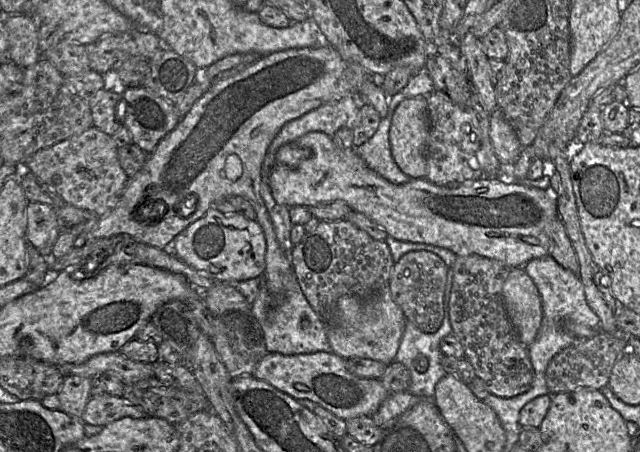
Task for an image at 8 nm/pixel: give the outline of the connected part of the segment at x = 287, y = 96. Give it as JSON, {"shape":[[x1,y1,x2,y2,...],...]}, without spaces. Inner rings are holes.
{"shape":[[331,45,320,48,297,48,274,52,259,58,242,71,213,84,168,133,147,155,143,167,133,176,128,177,126,185,116,206,104,216,98,218,96,225,87,233,74,235,61,232,57,236,51,251,51,256,59,258,68,253,74,246,83,245,85,239,98,237,115,237,128,235,133,240,160,250,172,251,174,238,187,226,202,217,210,207,221,198,238,196,248,200,256,213,256,221,263,229,266,239,266,268,263,274,265,287,273,295,286,291,286,283,292,268,289,254,285,252,276,237,274,226,265,203,261,197,262,164,267,149,280,129,289,121,294,120,319,106,342,99,348,95,359,94,365,81,373,78,360,65,344,60],[237,155,242,162,242,174,236,181,231,181,225,174,226,159],[162,201,166,210,157,221,144,223,135,219,138,207,158,205]]}

